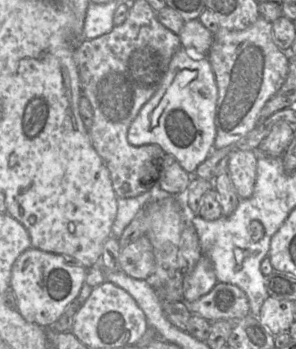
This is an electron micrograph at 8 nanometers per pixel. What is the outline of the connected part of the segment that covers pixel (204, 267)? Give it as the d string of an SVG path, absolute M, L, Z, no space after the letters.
M201 255L190 275L183 279L183 300L193 302L207 294L217 283L210 259Z

